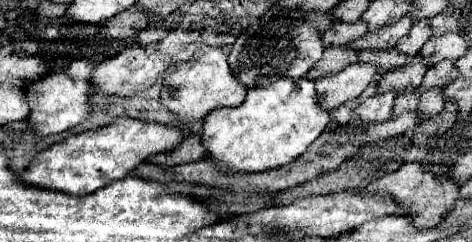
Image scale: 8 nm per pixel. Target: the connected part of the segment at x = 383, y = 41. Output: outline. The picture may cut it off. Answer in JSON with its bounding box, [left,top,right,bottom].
[351,16,413,50]

